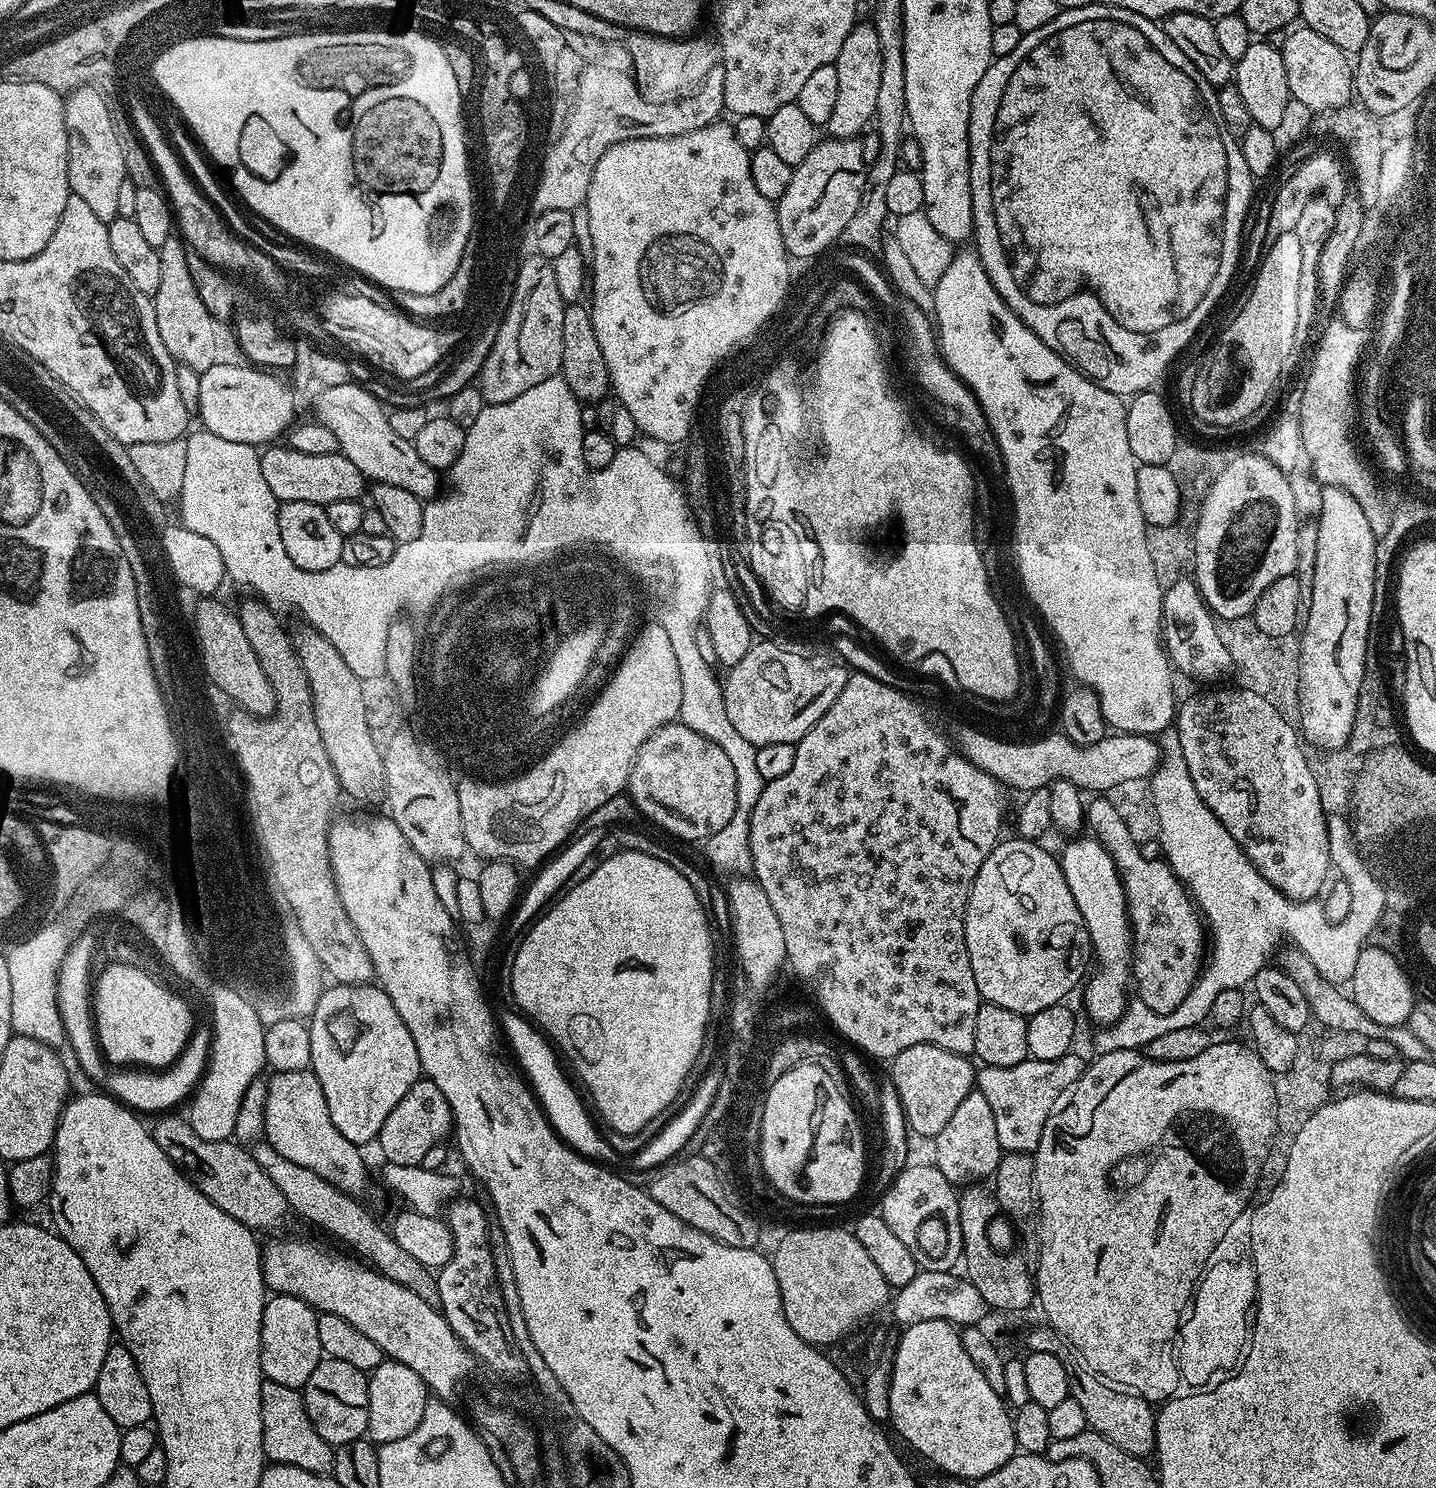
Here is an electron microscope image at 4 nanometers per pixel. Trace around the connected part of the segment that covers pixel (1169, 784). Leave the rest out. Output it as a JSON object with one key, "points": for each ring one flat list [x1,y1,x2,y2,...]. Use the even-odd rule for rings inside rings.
{"points":[[1169,726,1159,733,1158,743,1160,745,1160,764,1150,777,1150,791,1152,793,1152,804,1158,814,1160,834,1159,842,1164,851,1164,859,1172,868,1172,873,1188,889,1205,925,1207,935,1210,937,1210,951,1206,956,1206,963,1201,971,1200,979,1182,998,1182,1006,1178,1006,1170,1014,1159,1016,1154,1010,1144,1006,1139,998,1129,999,1122,1018,1118,1022,1101,1027,1096,1036,1097,1053,1113,1052,1123,1048,1134,1048,1137,1050,1147,1049,1148,1044,1155,1039,1162,1038,1163,1035,1170,1034,1171,1031,1182,1031,1195,1029,1203,1025,1203,1020,1207,1021,1212,1015,1212,1007,1218,994,1222,990,1234,990,1235,988,1244,990,1251,985,1252,980,1269,963,1268,960,1275,950,1276,944,1284,940,1284,936,1289,936,1291,942,1300,950,1310,962,1317,967,1318,974,1328,983,1337,986,1344,986,1349,983,1354,974,1354,966,1358,966,1358,954,1369,943,1371,934,1376,924,1372,920,1367,920,1360,924,1359,915,1346,916,1337,924,1331,924,1326,918,1323,907,1315,899,1301,900,1299,902,1291,900,1289,896,1284,896,1262,874,1252,865,1250,858,1240,849,1238,842,1230,838,1230,830,1218,822,1216,815,1198,798,1198,790,1194,790,1194,782,1190,778,1190,770,1186,770,1186,762,1182,754,1182,742,1178,738,1175,727]]}

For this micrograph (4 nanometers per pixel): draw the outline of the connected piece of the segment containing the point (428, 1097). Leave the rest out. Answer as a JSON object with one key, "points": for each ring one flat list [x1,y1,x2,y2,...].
{"points":[[427,1078,417,1080,410,1090,406,1090,402,1102,390,1110,386,1122,382,1122,382,1130,378,1137,380,1152,387,1163,398,1166,419,1166,422,1158,434,1146,444,1144,453,1135,452,1111,450,1102,446,1102,446,1094,434,1086,434,1082]]}

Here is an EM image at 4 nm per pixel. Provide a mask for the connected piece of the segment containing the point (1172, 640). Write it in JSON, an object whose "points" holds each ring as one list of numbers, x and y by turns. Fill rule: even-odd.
{"points":[[1179,578,1178,580,1174,581,1172,585,1164,588,1164,619,1162,621,1162,639,1164,642,1164,651,1168,653,1169,661,1173,669,1175,669,1179,675,1181,672,1182,675,1189,676,1189,678,1192,680,1216,680,1212,682,1220,682,1223,681,1220,679,1222,679,1228,671,1230,673,1233,671,1234,667,1230,652,1227,650,1227,646,1224,644,1224,638,1221,629,1216,629,1215,623,1217,624,1217,621,1214,619,1212,612,1209,610,1207,602,1202,598,1202,594,1198,590,1195,579,1188,578,1188,580,1185,580,1185,578]]}

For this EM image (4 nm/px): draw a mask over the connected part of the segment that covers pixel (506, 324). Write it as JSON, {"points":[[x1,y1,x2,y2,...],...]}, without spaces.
{"points":[[531,255,519,261,512,300,499,321,494,346,490,346,478,377,485,404,510,402,518,394,526,394,530,386,538,386,538,382,546,382,561,371,564,293,558,290,553,261]]}

